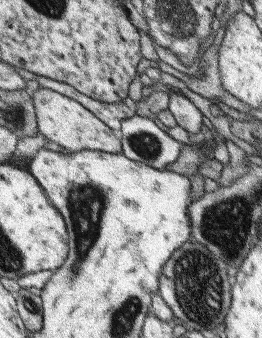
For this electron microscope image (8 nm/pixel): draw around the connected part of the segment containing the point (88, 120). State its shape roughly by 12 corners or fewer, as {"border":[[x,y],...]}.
{"border":[[34,93],[40,132],[71,153],[123,153],[121,135],[69,95]]}

